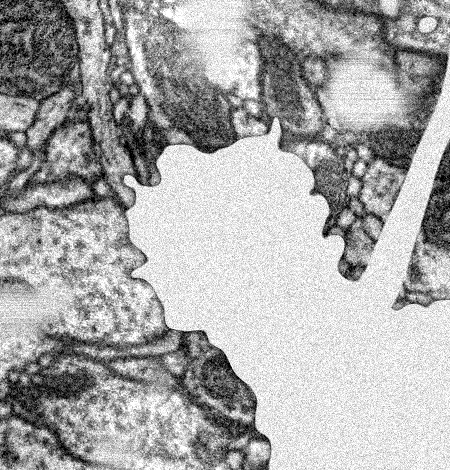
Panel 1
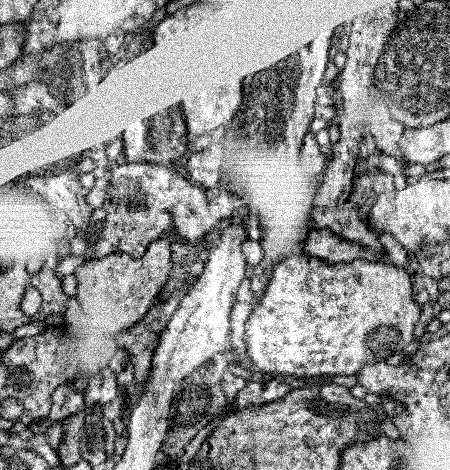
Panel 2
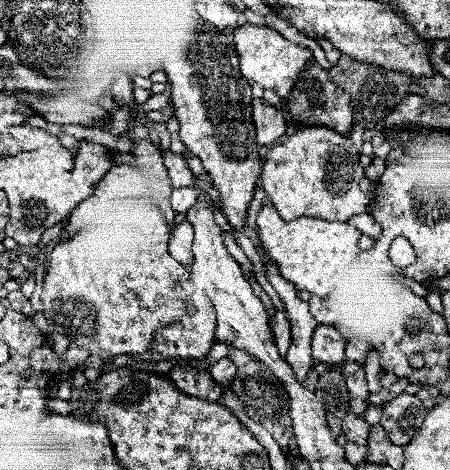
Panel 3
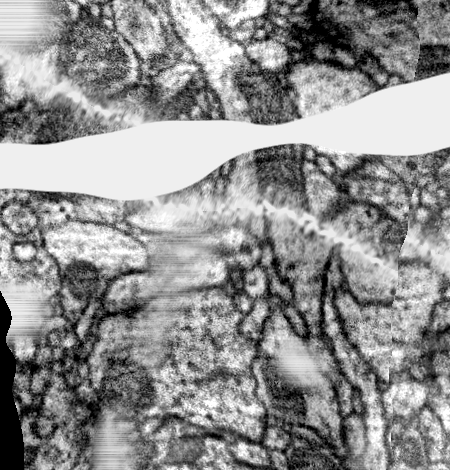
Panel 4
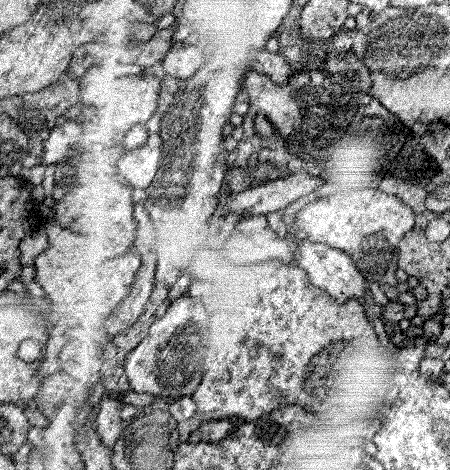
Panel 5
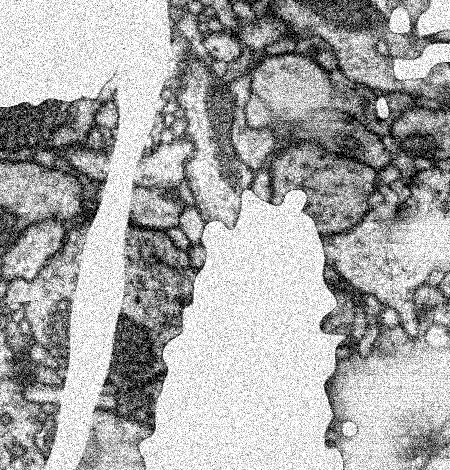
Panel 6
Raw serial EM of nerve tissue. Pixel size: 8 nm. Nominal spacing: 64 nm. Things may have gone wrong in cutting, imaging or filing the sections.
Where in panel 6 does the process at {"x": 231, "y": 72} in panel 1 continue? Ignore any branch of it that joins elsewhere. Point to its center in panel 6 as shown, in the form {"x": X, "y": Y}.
{"x": 297, "y": 88}

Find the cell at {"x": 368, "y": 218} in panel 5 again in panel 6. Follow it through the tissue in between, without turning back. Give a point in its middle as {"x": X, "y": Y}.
{"x": 5, "y": 200}

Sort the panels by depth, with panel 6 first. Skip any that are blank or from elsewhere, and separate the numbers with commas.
6, 5, 4, 3, 2, 1

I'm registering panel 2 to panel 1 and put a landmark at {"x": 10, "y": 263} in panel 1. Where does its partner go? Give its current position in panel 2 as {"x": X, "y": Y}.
{"x": 390, "y": 309}

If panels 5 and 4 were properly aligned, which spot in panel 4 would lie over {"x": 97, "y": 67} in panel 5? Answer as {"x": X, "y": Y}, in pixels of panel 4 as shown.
{"x": 364, "y": 75}

